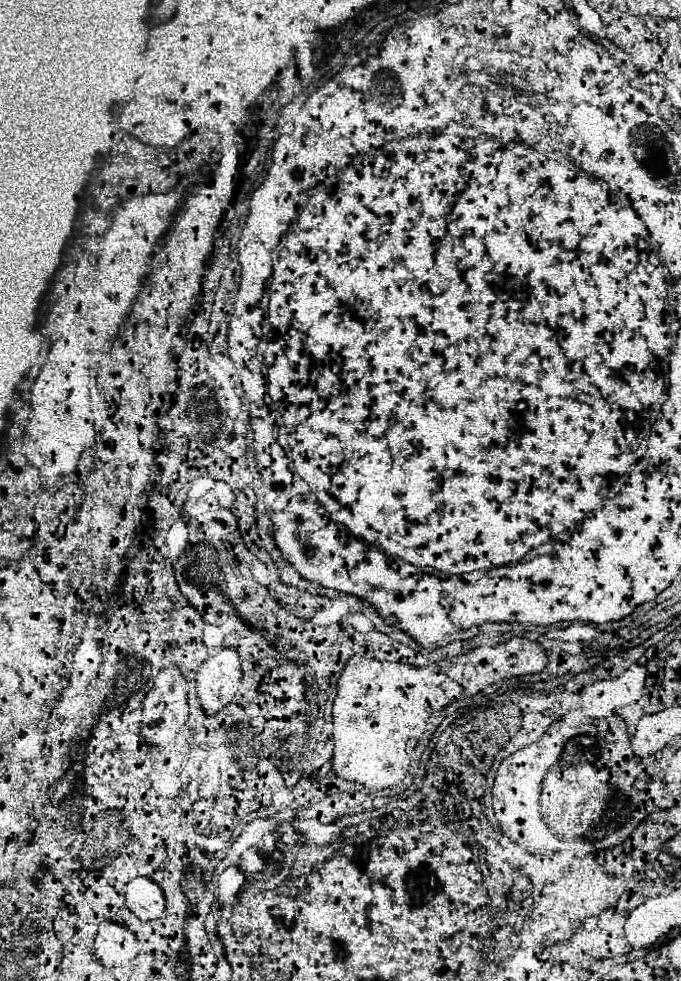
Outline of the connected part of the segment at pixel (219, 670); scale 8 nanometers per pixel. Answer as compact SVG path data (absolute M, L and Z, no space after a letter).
M223 649L207 659L195 673L195 687L205 713L213 715L229 705L239 691L241 669L235 651Z

